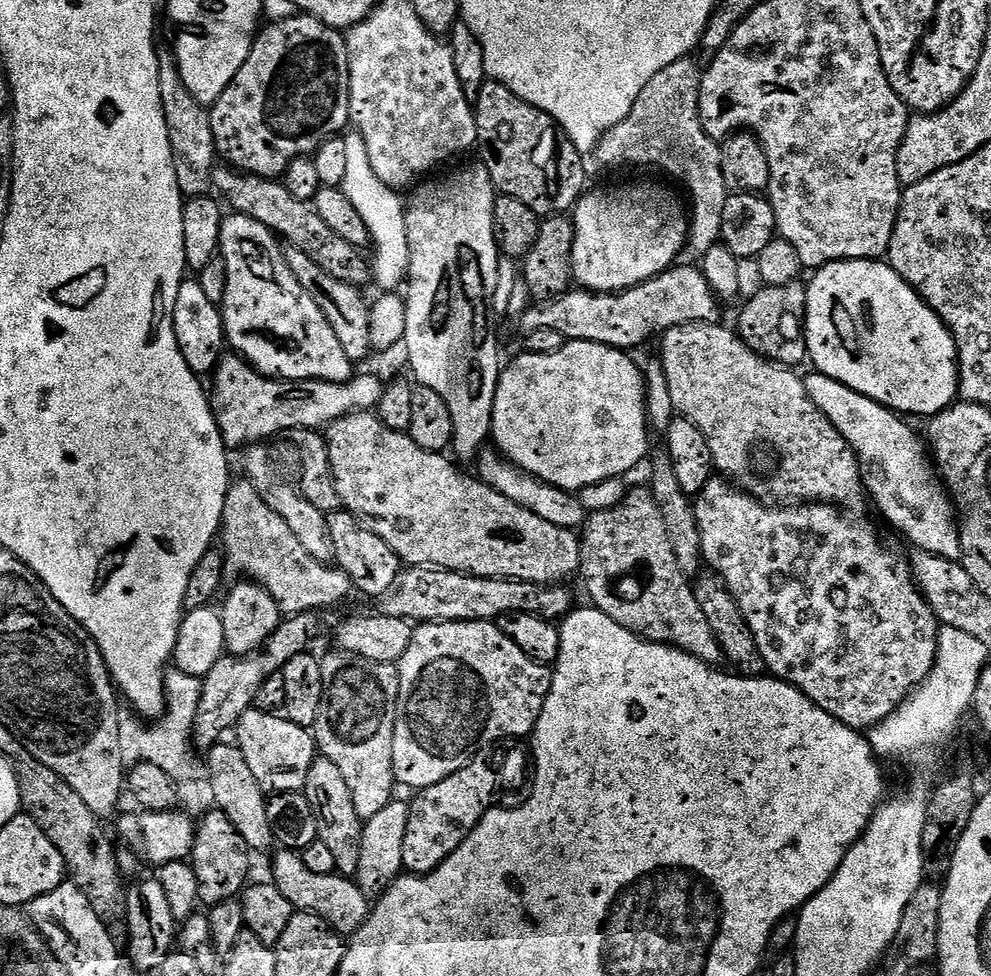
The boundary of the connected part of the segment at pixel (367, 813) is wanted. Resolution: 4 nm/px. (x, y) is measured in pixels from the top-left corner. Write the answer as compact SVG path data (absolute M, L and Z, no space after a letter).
M356 662L353 668L344 668L336 677L331 677L330 683L326 688L326 699L320 714L319 721L314 729L314 739L319 755L330 758L330 762L334 762L334 766L338 766L338 770L346 778L346 786L350 790L350 794L354 798L354 810L358 810L358 818L362 821L374 818L374 814L378 814L378 810L386 810L386 806L392 803L394 793L392 788L397 787L396 775L392 773L394 770L394 730L396 729L396 707L400 701L400 673L396 664L370 664L367 662Z

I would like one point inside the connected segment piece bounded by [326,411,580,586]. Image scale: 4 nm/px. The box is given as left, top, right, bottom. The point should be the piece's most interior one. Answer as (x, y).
(432, 516)

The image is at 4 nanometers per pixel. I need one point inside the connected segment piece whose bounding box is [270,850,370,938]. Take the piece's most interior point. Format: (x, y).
(336, 899)

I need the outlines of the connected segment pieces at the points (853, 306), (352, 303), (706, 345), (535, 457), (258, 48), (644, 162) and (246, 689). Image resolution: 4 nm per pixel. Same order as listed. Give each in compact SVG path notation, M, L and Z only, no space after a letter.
M838 260L834 264L828 264L819 269L812 281L807 281L808 297L806 298L806 310L804 311L804 341L808 344L808 354L811 363L816 363L815 371L822 376L829 376L862 394L866 398L876 400L886 408L891 408L897 414L913 412L926 415L929 418L944 409L952 407L958 396L958 361L956 359L956 344L948 333L948 328L942 323L936 312L928 303L903 280L892 265L880 260Z
M284 244L283 249L294 278L298 278L298 286L302 286L302 290L306 290L310 298L314 298L326 322L330 322L334 334L338 334L338 342L342 342L342 350L346 350L346 358L354 362L366 359L368 352L373 351L373 346L370 342L370 304L367 299L364 301L364 296L360 293L363 291L355 284L338 282L338 278L326 274L326 270L318 266L318 262L306 258L306 254L302 254L302 250L298 250L293 244Z
M723 323L679 324L673 328L668 328L659 337L660 355L658 355L658 361L662 370L665 371L675 411L690 422L694 422L694 426L698 426L698 430L702 430L702 434L706 434L706 442L712 451L712 463L715 471L738 482L739 487L748 495L755 496L757 500L769 506L799 506L809 502L841 502L840 500L848 500L851 496L856 496L859 492L862 492L859 460L852 453L852 449L848 447L848 443L838 434L836 427L816 409L814 402L808 396L803 379L799 375L796 377L792 373L791 367L777 364L771 360L763 360L761 356L754 354L754 350L750 350L743 344L739 335L733 329L731 332L730 329L724 327Z
M569 340L561 346L556 353L530 353L525 351L518 357L512 365L505 367L500 374L498 390L494 398L494 414L492 415L492 435L491 439L496 440L495 447L513 465L519 466L530 476L536 476L548 484L553 484L555 488L562 488L565 492L573 494L579 493L580 489L591 484L601 484L603 480L615 480L623 477L623 472L628 472L631 468L636 468L640 463L645 463L649 455L648 436L650 437L650 427L648 411L645 408L645 373L641 365L636 365L631 360L627 351L619 348L611 348L598 342L586 342L585 340Z
M292 14L289 20L280 20L277 24L272 24L263 29L257 35L254 46L238 74L230 82L226 91L216 99L216 103L211 105L210 115L212 118L212 129L214 130L214 142L219 159L225 165L231 166L237 172L246 172L250 176L264 176L267 180L275 180L283 177L288 171L288 167L295 160L308 158L315 153L317 148L321 148L325 142L333 139L337 134L343 133L349 127L352 119L350 110L350 62L348 61L348 42L347 39L337 29L326 26L318 18L307 14Z
M685 58L678 62L674 62L670 66L666 66L660 70L658 74L654 74L654 78L650 78L650 82L642 90L642 94L636 99L628 117L601 140L594 153L594 159L596 159L604 168L657 168L658 171L665 172L668 176L673 176L673 178L688 191L688 196L692 199L692 204L690 203L690 227L688 230L688 243L686 248L689 253L692 251L693 254L696 255L696 258L702 258L706 254L706 250L710 250L710 246L714 246L721 239L720 227L722 226L723 207L726 206L726 202L730 195L726 182L722 178L720 144L717 143L717 141L712 140L710 134L706 134L706 130L702 130L702 122L700 121L700 115L698 114L698 94L700 93L701 75L701 65L696 65L695 62L692 61L692 58Z
M312 614L288 616L274 630L272 637L268 639L262 651L253 652L251 656L233 656L225 654L208 675L203 677L200 686L200 701L192 726L192 737L201 750L213 748L221 743L223 732L231 733L236 723L246 714L248 709L256 702L256 695L266 678L277 675L286 666L291 656L299 656L305 651L304 648L312 640L316 632L316 619Z

